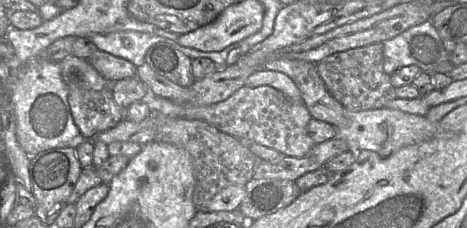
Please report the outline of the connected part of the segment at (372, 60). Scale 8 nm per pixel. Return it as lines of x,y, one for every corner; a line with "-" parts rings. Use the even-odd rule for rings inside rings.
372,43
333,53
322,59
316,65
326,89
346,110
363,111
367,109
385,108
388,102
396,99
396,88
391,84
390,75
385,73
383,69
383,58
383,44

